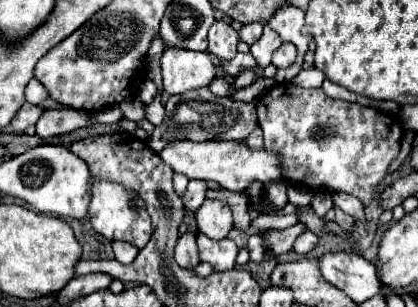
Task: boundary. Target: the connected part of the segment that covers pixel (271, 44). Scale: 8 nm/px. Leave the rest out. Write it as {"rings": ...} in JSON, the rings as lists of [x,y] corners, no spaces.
{"rings":[[[265,25],[261,39],[251,45],[251,55],[255,57],[259,71],[263,71],[263,69],[271,63],[271,57],[273,57],[273,53],[281,47],[281,43],[283,43],[283,41],[279,39],[279,35]]]}

